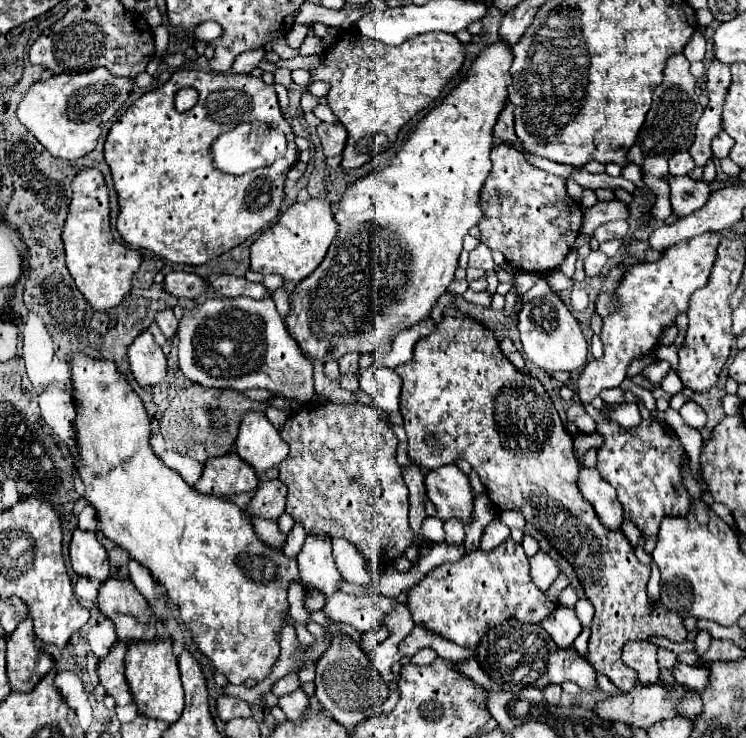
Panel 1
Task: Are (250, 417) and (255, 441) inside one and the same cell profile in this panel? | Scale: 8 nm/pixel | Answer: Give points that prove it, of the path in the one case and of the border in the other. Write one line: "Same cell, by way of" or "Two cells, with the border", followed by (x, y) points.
Same cell, by way of (256, 423)

